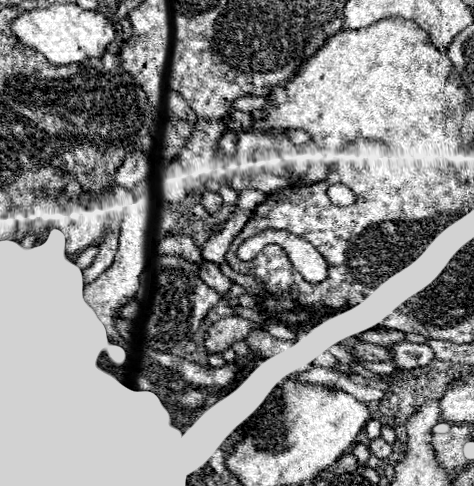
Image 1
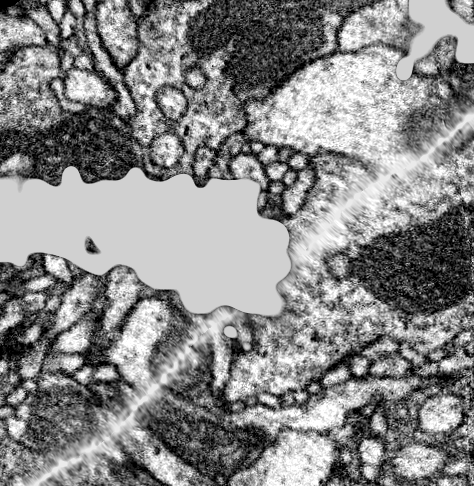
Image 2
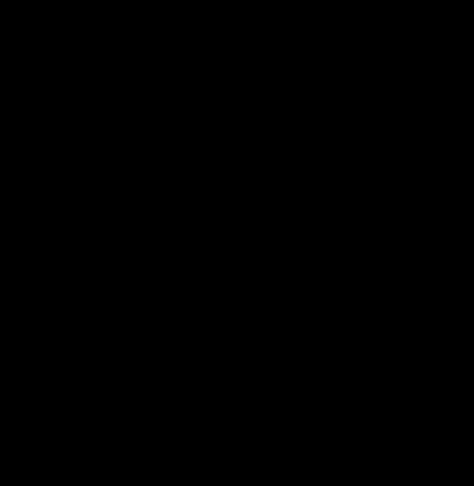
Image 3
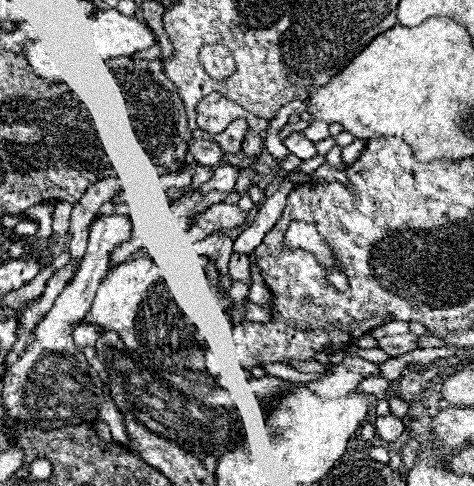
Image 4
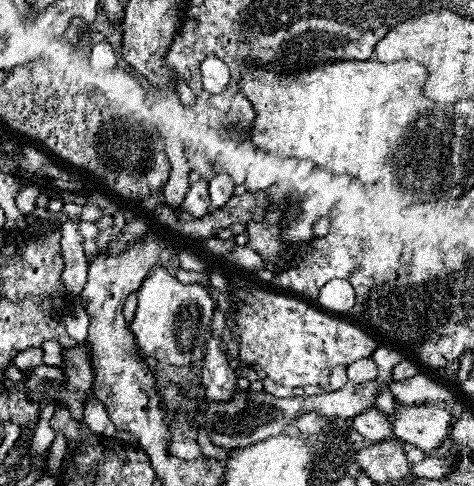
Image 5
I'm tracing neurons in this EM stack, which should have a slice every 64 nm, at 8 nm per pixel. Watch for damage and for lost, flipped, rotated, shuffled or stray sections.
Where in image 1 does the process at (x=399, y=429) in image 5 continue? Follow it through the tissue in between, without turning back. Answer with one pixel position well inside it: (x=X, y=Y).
(x=462, y=405)

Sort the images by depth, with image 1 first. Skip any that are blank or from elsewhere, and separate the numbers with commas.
1, 4, 2, 5

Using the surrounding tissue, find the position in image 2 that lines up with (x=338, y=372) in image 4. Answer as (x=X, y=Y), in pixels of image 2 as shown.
(x=319, y=396)

